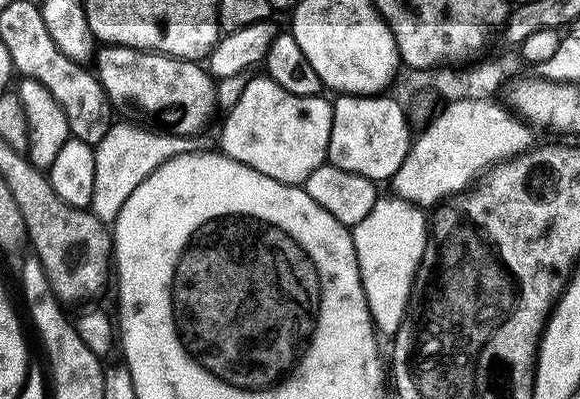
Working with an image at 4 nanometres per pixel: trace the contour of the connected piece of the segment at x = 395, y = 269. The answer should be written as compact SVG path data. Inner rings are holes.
M396 194L379 197L371 205L371 213L351 228L361 284L369 302L374 328L382 336L392 337L403 325L405 312L421 268L425 246L429 243L430 220L416 203L408 203Z

